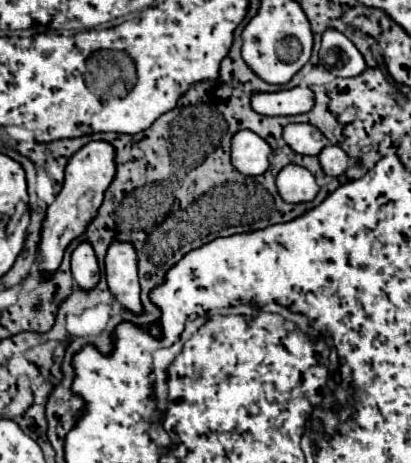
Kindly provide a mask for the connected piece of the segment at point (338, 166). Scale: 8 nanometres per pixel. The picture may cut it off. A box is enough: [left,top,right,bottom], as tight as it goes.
[319,145,349,177]

